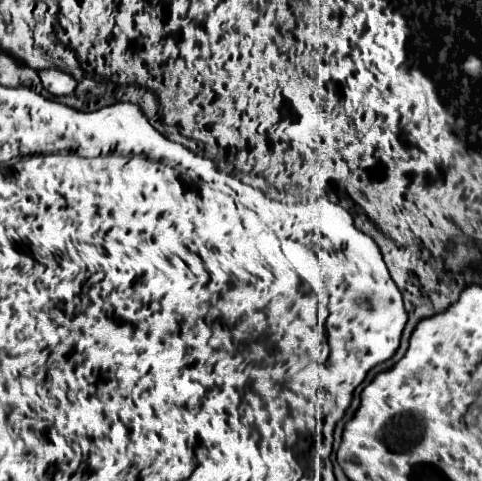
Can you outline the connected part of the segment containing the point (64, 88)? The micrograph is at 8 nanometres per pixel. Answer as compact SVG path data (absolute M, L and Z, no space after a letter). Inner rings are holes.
M42 69L38 71L42 87L52 95L70 95L74 93L74 79L60 69Z

